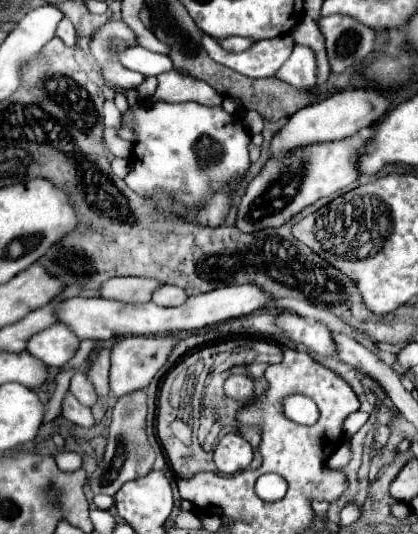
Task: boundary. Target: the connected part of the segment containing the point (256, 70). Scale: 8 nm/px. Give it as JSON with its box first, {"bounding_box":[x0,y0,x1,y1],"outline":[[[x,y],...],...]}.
{"bounding_box":[201,34,293,78],"outline":[[[203,34],[201,46],[209,54],[211,60],[225,64],[227,68],[231,68],[243,76],[269,78],[269,76],[275,76],[275,72],[289,58],[293,40],[289,36],[259,40],[247,52],[229,54],[229,52],[223,52],[223,48],[219,48],[219,44],[215,44],[215,40],[211,36]]]}

